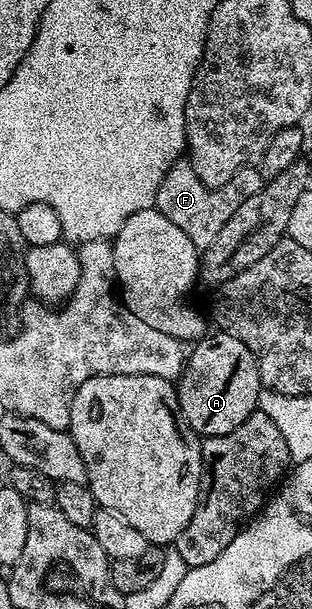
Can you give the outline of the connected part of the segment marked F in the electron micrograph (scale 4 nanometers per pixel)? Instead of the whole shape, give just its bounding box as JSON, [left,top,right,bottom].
[154,159,265,251]

